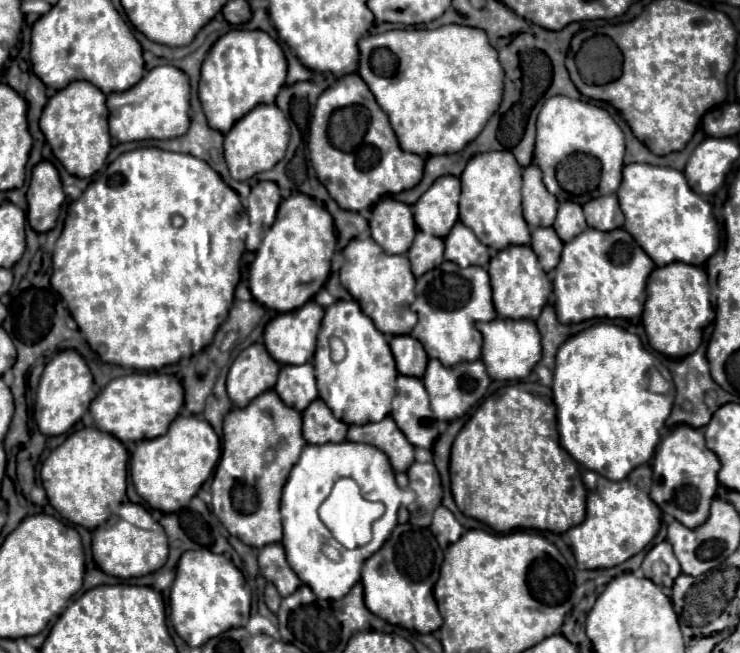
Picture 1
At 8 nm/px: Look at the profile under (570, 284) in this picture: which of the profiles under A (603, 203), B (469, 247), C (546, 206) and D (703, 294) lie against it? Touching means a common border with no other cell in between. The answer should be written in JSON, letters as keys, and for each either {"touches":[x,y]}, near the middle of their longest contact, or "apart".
{"A":{"touches":[604,231]},"B":"apart","C":"apart","D":{"touches":[645,292]}}

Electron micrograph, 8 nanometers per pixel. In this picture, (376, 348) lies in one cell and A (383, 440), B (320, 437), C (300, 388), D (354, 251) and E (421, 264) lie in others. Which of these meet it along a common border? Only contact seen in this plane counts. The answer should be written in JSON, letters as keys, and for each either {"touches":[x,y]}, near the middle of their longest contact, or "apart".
{"A":{"touches":[372,420]},"B":{"touches":[332,411]},"C":{"touches":[315,378]},"D":{"touches":[370,318]},"E":"apart"}

